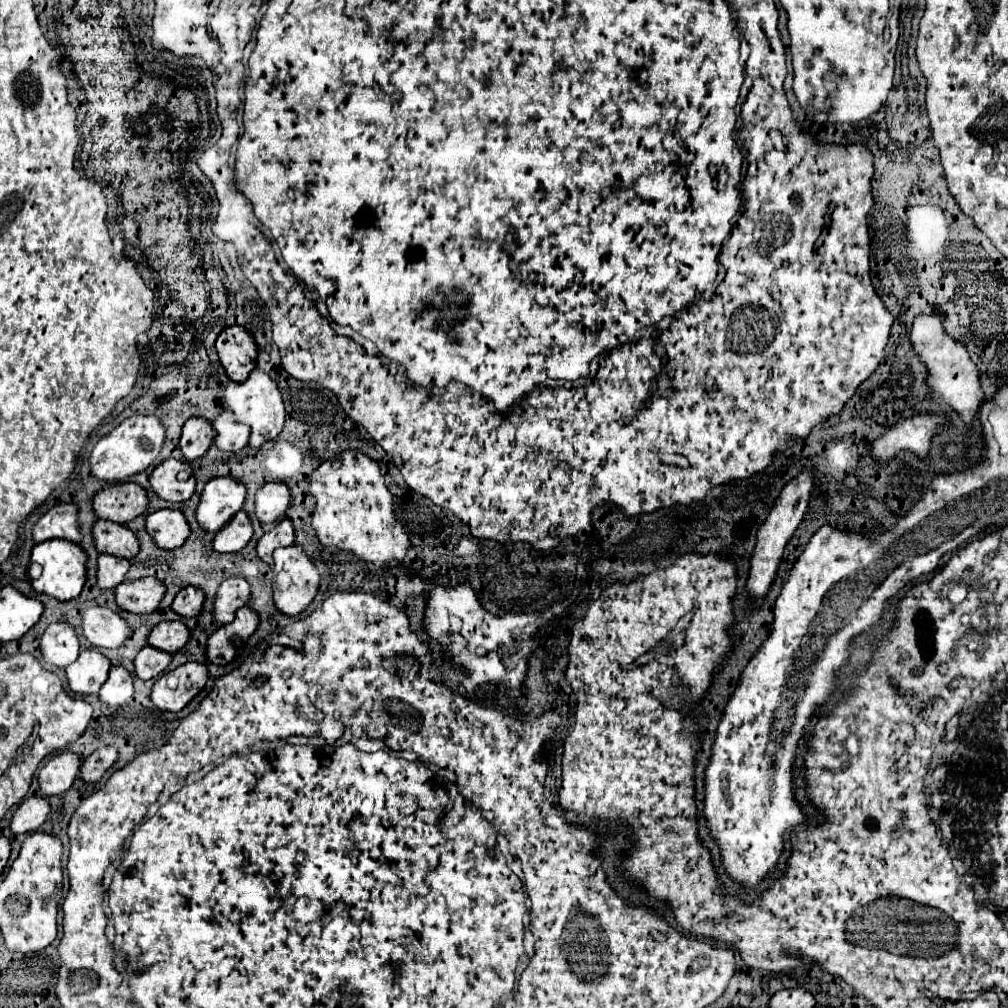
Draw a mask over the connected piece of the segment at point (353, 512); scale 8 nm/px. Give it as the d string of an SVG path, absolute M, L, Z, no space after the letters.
M349 450L335 456L333 460L323 462L313 476L315 478L311 484L311 492L317 498L317 506L313 512L313 528L321 544L333 544L337 548L351 550L359 558L383 568L387 568L391 560L403 562L405 552L409 550L409 536L391 512L391 494L383 482L379 464L375 460L361 452Z

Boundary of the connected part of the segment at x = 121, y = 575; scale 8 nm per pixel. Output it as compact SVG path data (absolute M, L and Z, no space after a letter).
M101 554L99 556L99 568L97 568L97 586L103 590L119 586L127 576L129 566L131 566L131 562L125 558Z

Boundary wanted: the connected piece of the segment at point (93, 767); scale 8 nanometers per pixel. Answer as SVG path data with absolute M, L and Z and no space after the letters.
M113 746L99 748L81 764L81 778L85 782L97 782L115 762L117 762L117 748Z

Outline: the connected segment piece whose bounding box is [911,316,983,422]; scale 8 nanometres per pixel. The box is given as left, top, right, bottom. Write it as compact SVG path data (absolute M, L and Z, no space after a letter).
M917 316L915 318L911 342L913 342L913 348L917 350L917 354L921 356L921 362L925 362L929 368L927 384L933 390L933 398L941 404L953 406L961 414L963 422L971 422L983 402L983 390L979 384L977 368L969 360L967 348L961 342L947 336L943 330L943 324L935 316Z

